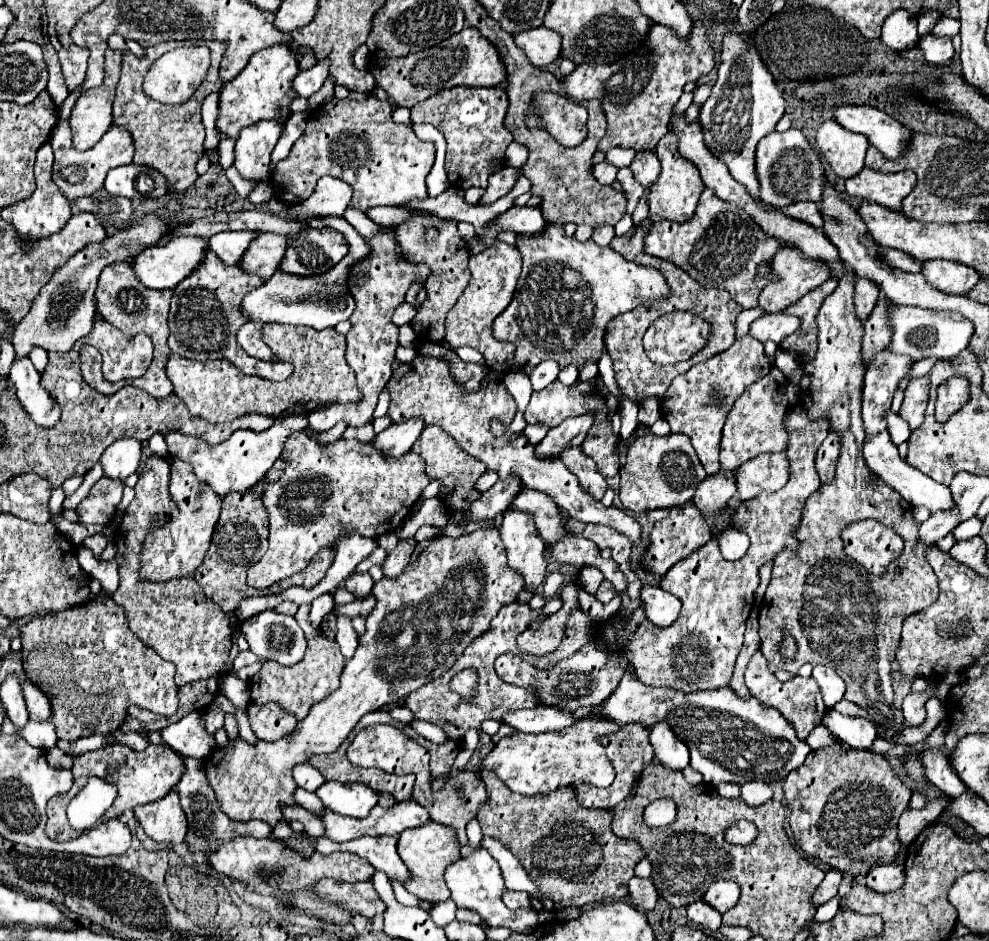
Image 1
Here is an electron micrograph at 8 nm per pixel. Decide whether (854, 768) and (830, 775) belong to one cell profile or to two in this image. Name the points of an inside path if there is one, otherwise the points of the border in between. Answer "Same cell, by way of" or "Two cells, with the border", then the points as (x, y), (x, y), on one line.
Same cell, by way of (832, 779)

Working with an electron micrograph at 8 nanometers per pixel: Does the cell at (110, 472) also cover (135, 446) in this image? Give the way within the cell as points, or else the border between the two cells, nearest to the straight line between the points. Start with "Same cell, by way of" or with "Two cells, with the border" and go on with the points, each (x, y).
Same cell, by way of (126, 462)

